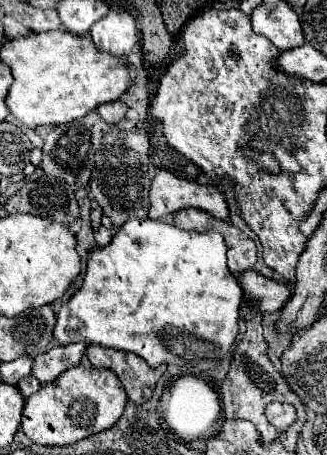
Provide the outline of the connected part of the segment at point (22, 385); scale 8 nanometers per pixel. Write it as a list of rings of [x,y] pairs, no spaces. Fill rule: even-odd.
[[[29,375],[29,377],[23,377],[23,381],[19,381],[19,385],[17,385],[17,387],[21,389],[23,397],[31,397],[33,393],[37,393],[37,391],[41,389],[41,383],[39,383],[39,381],[35,381],[35,377],[33,377],[33,375]]]

